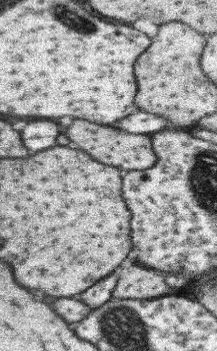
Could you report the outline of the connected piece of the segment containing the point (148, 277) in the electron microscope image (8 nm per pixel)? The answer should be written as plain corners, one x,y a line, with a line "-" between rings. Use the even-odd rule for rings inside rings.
136,263
119,269
112,297
117,299
149,299
167,296
171,288
164,282
165,273

